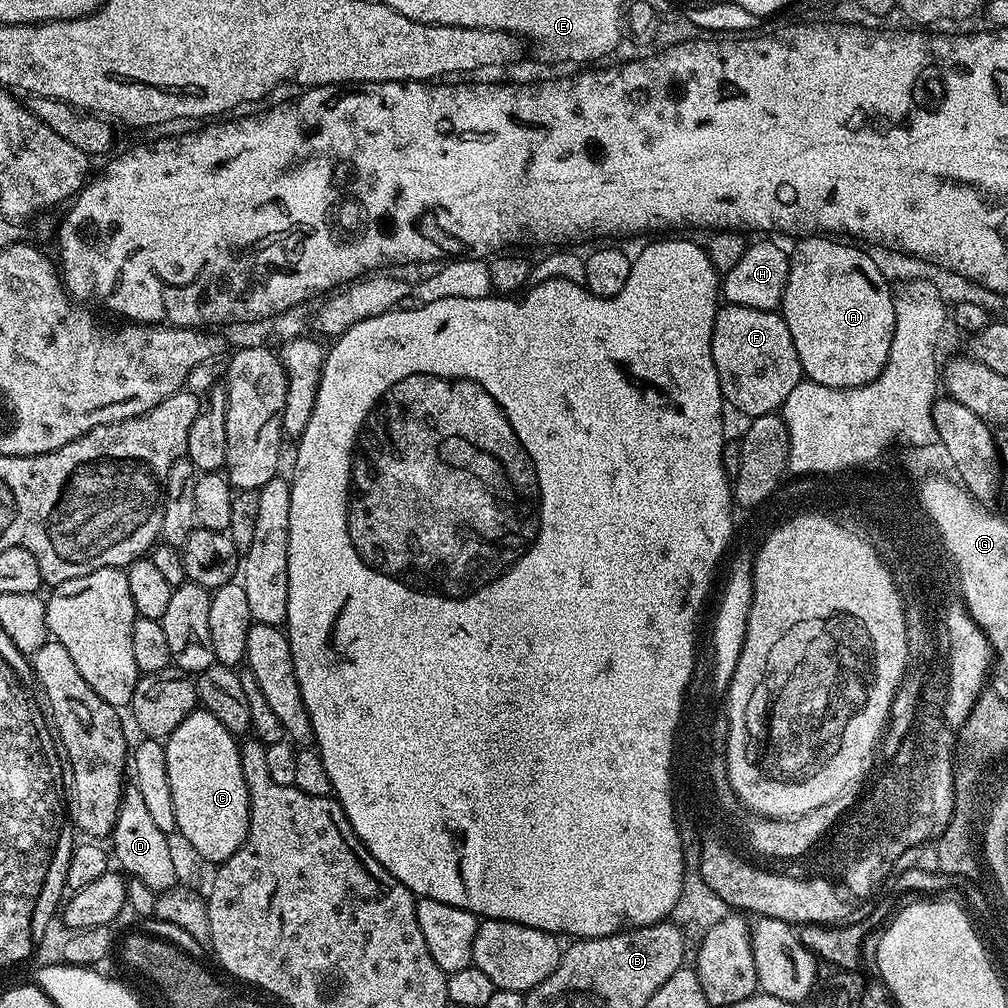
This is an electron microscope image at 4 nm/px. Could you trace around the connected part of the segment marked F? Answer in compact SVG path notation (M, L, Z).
M725 303L716 313L714 330L712 331L712 357L718 370L720 392L729 405L732 404L748 418L764 416L768 412L783 409L786 398L798 386L804 371L798 358L798 350L794 350L794 338L790 336L790 326L786 326L783 315L779 311L767 312L754 310L750 306L738 306Z

